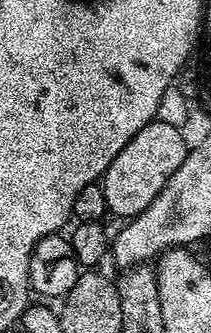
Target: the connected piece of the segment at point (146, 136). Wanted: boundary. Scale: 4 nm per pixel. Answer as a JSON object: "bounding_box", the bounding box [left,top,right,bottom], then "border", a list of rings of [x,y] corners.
{"bounding_box":[100,119,188,220],"border":[[[154,119],[126,144],[122,153],[114,158],[104,172],[100,182],[111,215],[129,220],[150,206],[150,202],[158,196],[170,175],[178,170],[188,156],[188,142],[184,134],[181,129],[171,126],[170,123]]]}

